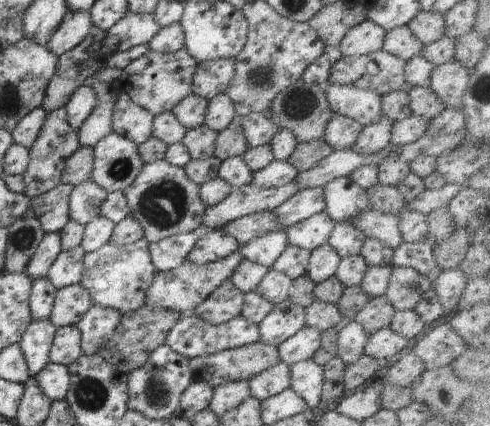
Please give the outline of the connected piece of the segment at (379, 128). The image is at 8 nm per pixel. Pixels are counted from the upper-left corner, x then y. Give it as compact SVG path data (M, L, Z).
M384 115L383 119L377 121L376 124L365 126L357 137L357 141L349 149L359 155L369 155L381 151L389 145L393 123L392 119Z

